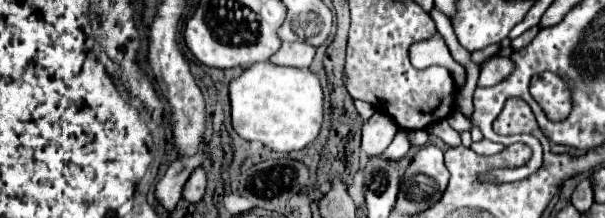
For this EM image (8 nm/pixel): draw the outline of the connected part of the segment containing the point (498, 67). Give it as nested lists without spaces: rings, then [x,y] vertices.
[[[492,57],[486,59],[480,71],[480,87],[492,87],[512,73],[514,65],[510,57]]]

